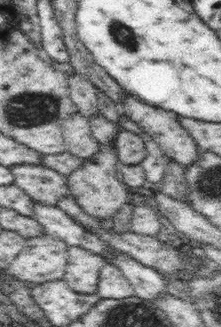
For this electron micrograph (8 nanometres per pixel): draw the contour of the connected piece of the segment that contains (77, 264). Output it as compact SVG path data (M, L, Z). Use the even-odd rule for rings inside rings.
M68 246L68 264L62 278L67 286L81 294L95 294L100 270L106 265L103 256L91 250Z

